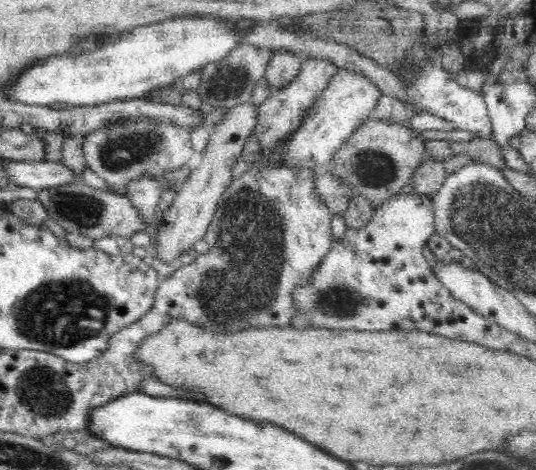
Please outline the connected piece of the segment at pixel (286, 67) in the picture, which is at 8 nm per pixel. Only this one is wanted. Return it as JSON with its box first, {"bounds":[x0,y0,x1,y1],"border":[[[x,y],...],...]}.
{"bounds":[264,51,303,89],"border":[[[273,51],[264,78],[276,89],[286,87],[299,74],[303,60],[290,51]]]}

